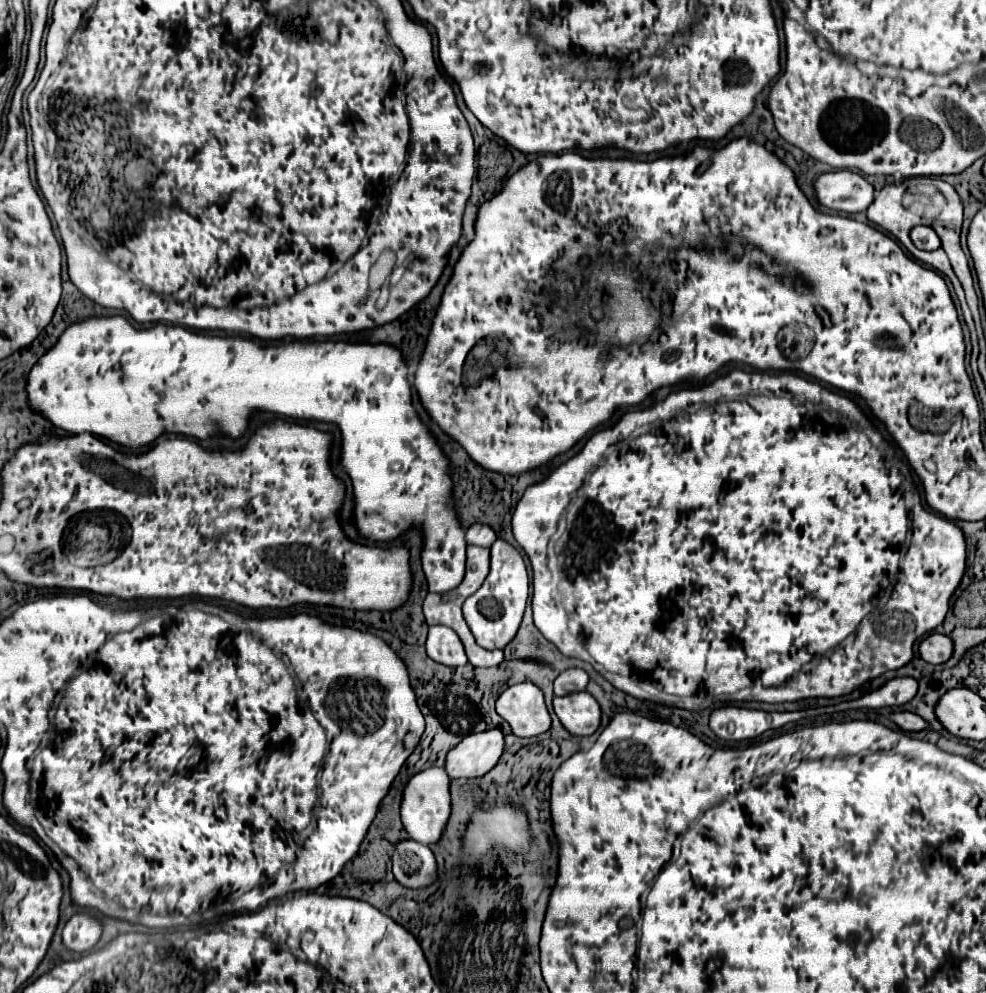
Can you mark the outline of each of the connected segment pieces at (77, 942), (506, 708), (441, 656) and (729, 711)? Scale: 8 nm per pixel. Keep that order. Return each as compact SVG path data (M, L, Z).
M79 912L69 918L63 928L63 944L71 952L87 952L91 950L103 934L103 924L97 916Z
M521 682L507 688L497 700L497 714L509 722L515 736L531 738L551 726L543 692L533 682Z
M431 626L427 636L427 654L431 660L445 664L445 666L465 666L467 656L461 648L461 640L451 628L445 626Z
M723 706L711 712L709 726L723 740L755 738L771 728L781 728L787 722L803 718L801 712L763 712L737 706Z

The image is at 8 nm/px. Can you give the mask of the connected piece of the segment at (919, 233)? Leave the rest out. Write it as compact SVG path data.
M917 226L911 230L911 240L919 250L935 250L941 246L939 236L929 226Z

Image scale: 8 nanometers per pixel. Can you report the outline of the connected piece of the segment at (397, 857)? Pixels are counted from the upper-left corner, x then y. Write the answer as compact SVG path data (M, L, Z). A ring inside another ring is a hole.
M401 840L391 856L395 878L407 888L429 886L437 876L435 856L429 846L415 840Z

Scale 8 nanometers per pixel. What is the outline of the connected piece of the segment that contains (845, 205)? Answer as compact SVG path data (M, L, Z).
M837 170L821 174L815 180L815 192L823 206L837 212L855 214L869 208L875 188L857 172Z

